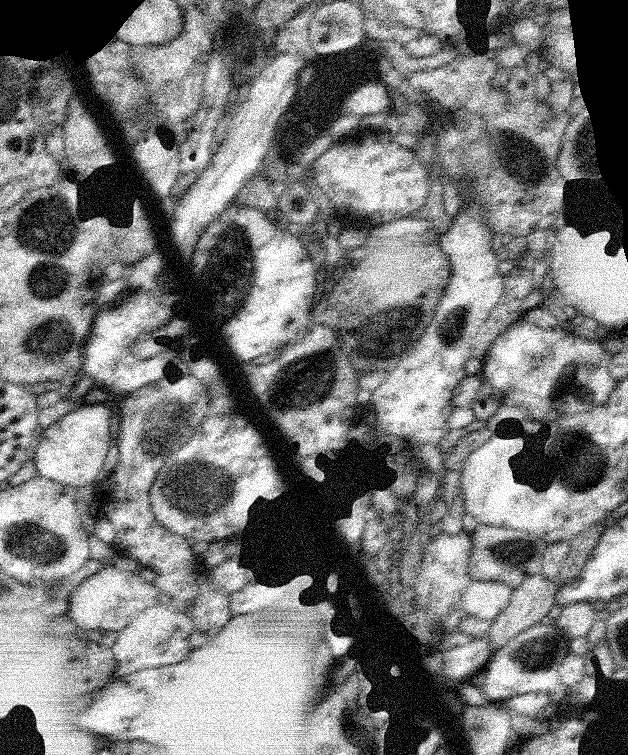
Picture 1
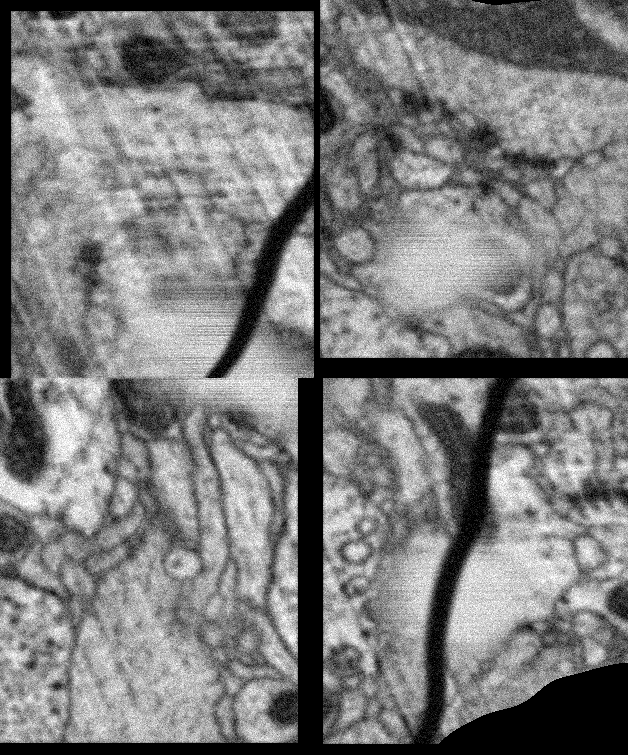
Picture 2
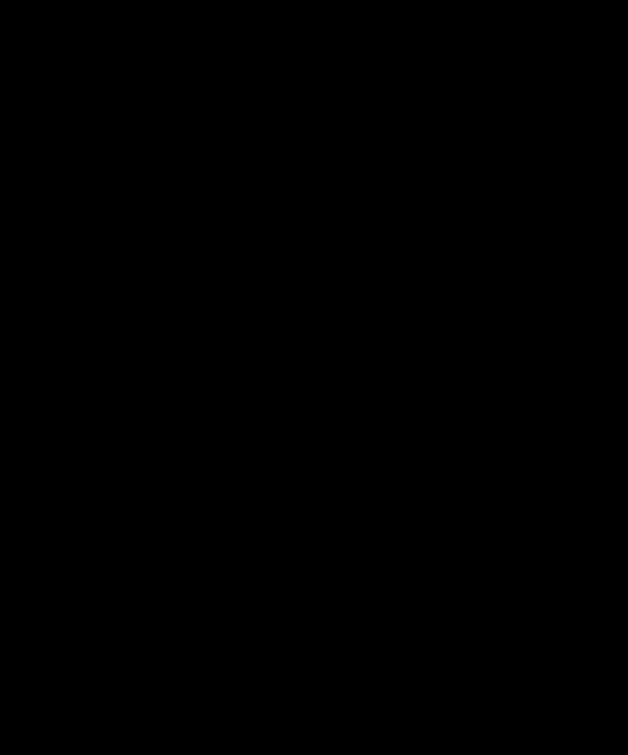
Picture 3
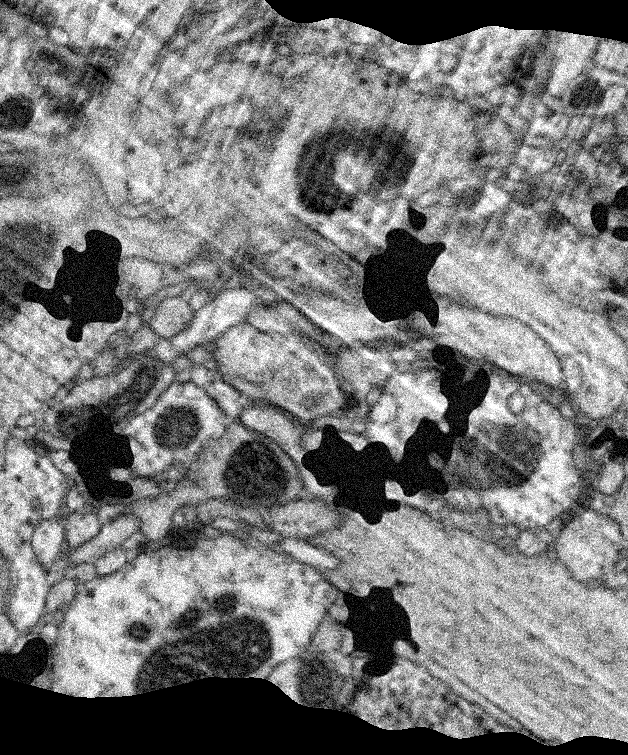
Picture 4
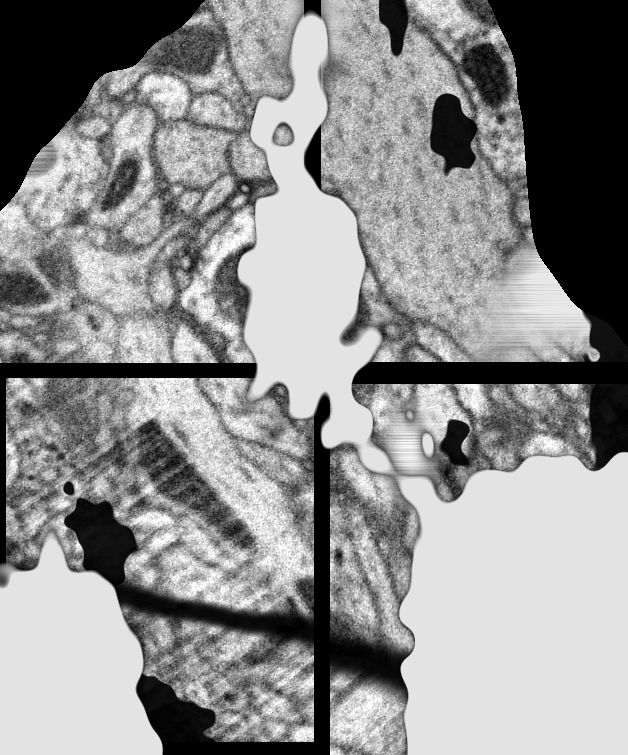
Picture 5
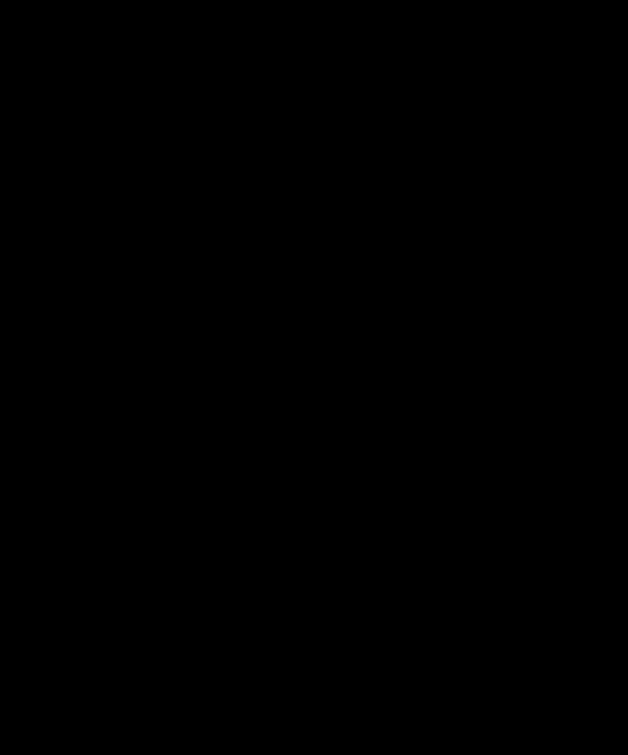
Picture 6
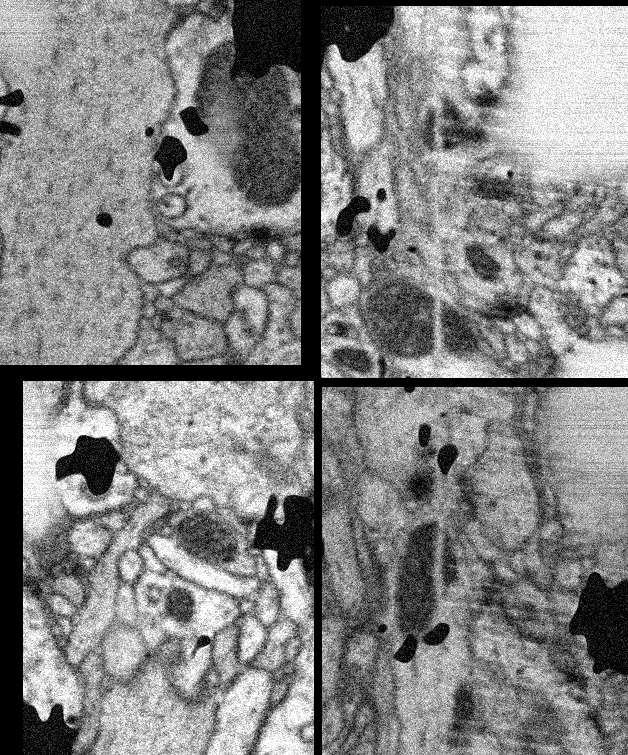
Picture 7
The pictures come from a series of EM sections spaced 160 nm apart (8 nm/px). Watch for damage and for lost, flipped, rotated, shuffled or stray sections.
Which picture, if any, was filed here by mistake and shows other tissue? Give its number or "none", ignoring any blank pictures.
1

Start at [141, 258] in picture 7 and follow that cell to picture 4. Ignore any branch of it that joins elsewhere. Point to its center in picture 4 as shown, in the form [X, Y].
[590, 545]

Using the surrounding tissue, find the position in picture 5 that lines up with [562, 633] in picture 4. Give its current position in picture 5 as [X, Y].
[343, 89]

